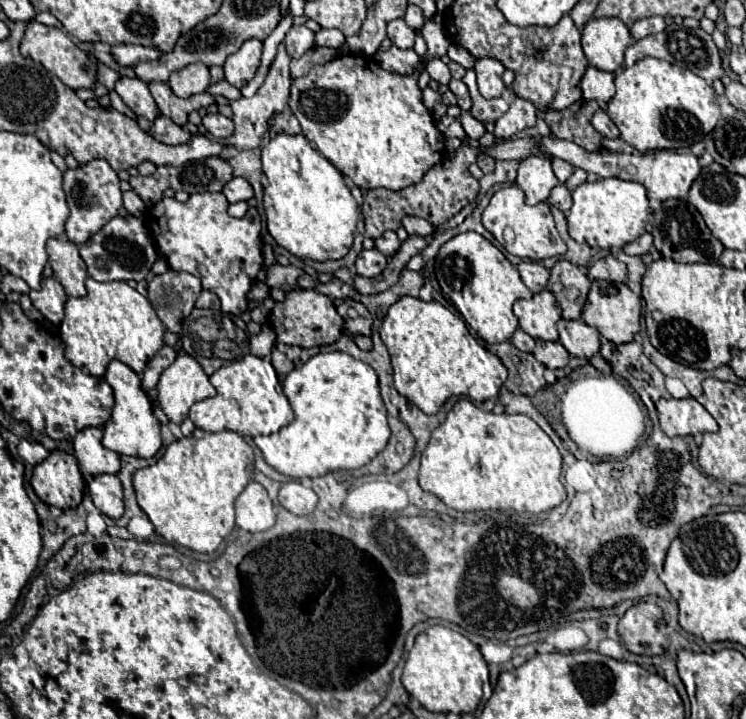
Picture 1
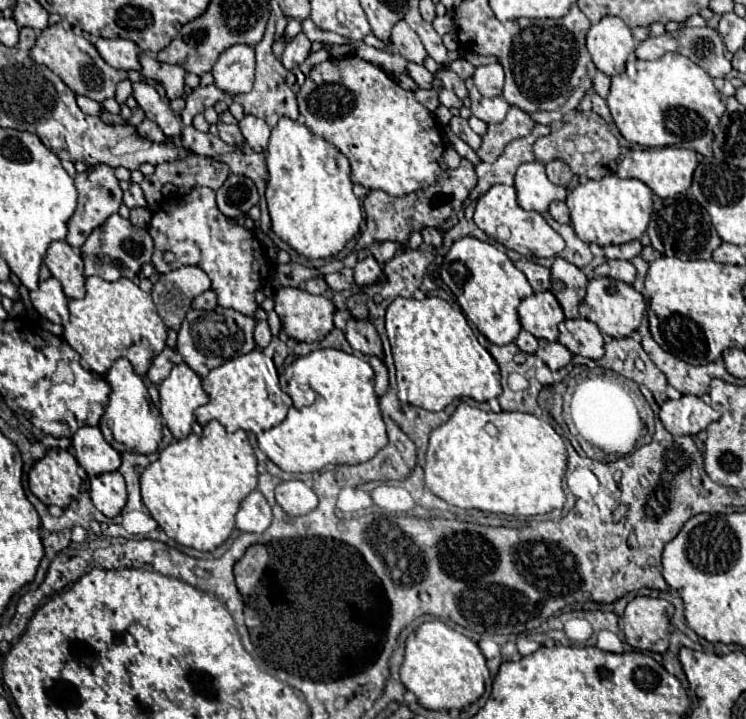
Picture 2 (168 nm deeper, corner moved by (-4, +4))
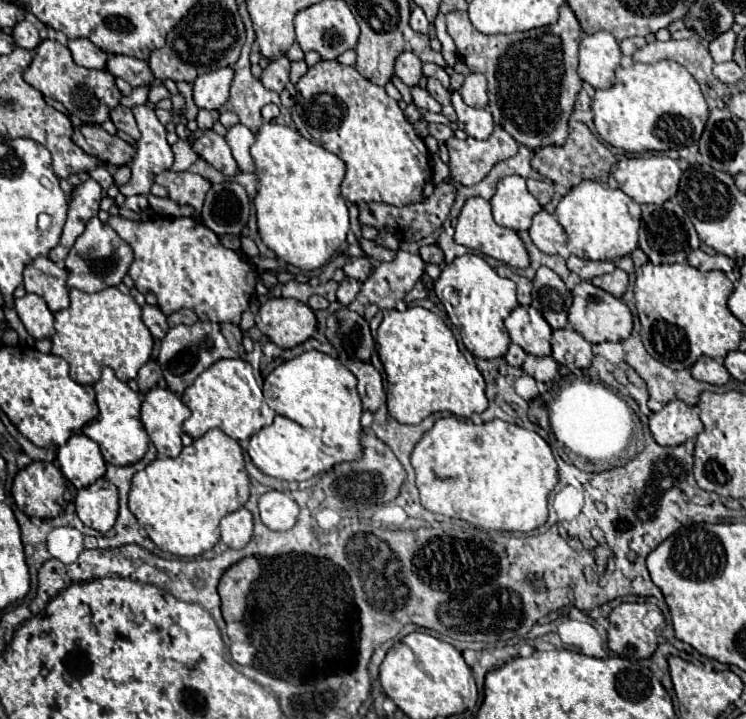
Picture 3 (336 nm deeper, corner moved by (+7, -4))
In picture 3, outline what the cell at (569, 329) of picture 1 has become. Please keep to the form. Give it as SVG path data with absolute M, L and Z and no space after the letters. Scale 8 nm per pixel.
M556 329L552 333L550 343L552 343L552 357L558 363L562 363L570 369L590 367L594 357L592 345L578 331L574 331L574 329Z

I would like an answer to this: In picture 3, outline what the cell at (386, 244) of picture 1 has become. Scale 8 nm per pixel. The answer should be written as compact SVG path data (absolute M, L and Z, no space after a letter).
M350 257L346 261L346 265L344 265L344 273L348 277L360 281L360 283L364 283L368 279L372 269L374 269L374 265L372 265L372 261L368 257Z

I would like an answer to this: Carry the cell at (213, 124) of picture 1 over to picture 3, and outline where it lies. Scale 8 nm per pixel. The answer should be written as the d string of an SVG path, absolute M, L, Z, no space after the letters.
M212 129L204 131L204 135L194 141L194 151L204 161L208 161L212 167L222 171L224 175L234 175L238 171L236 161L234 161L232 153L230 153L230 147L228 147L226 139L222 135L214 133Z

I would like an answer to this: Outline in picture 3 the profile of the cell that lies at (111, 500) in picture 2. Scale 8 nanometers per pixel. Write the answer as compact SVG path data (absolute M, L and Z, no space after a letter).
M98 479L96 483L80 489L74 503L84 525L102 533L114 527L118 515L118 491L110 481Z

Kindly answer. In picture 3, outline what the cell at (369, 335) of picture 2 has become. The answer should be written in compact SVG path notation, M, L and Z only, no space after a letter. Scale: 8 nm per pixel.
M346 361L346 367L358 379L358 393L360 393L364 409L376 411L384 401L384 387L382 387L380 371L370 361Z

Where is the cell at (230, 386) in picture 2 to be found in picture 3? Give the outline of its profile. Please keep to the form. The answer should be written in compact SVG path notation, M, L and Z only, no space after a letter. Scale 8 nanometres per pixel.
M220 359L210 369L206 369L182 395L182 401L190 407L192 415L184 421L182 431L192 439L202 437L208 429L222 429L228 437L236 441L246 441L262 427L272 425L276 413L266 405L262 389L254 375L250 363L244 359Z

